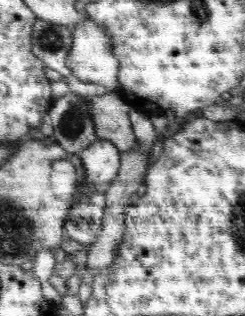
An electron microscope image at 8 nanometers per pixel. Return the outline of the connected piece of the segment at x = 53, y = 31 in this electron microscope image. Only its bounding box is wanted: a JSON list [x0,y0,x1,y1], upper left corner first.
[31,20,74,77]

